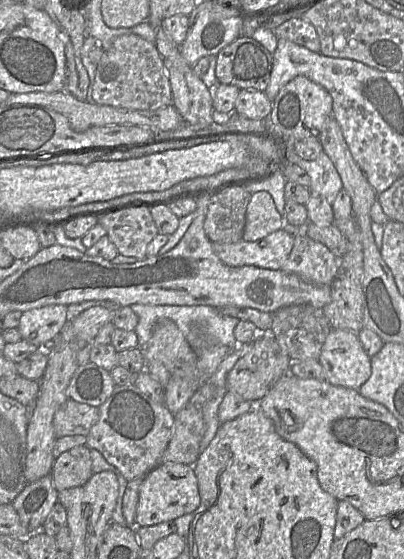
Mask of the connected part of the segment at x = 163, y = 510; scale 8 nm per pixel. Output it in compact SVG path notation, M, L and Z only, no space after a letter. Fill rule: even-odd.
M178 463L159 464L145 477L139 488L135 513L136 527L148 527L193 513L200 505L197 479L192 466Z

